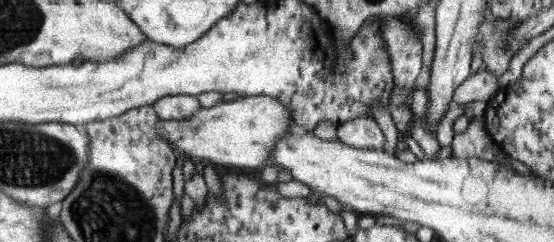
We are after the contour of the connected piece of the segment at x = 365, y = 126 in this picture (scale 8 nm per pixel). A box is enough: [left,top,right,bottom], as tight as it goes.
[337,116,386,150]

